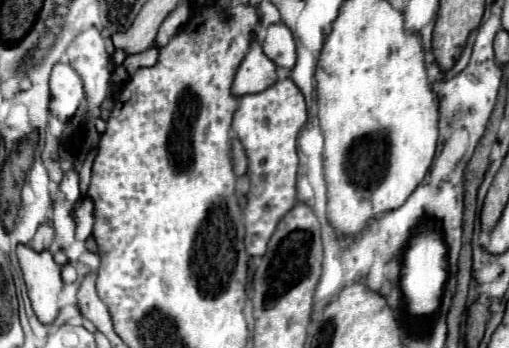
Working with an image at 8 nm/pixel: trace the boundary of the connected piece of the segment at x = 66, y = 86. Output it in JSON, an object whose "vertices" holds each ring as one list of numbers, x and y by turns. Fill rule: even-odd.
{"vertices":[[54,65,50,75,50,95,50,113,54,117,66,121,76,113,80,101,84,99,84,89,78,73,70,65]]}

